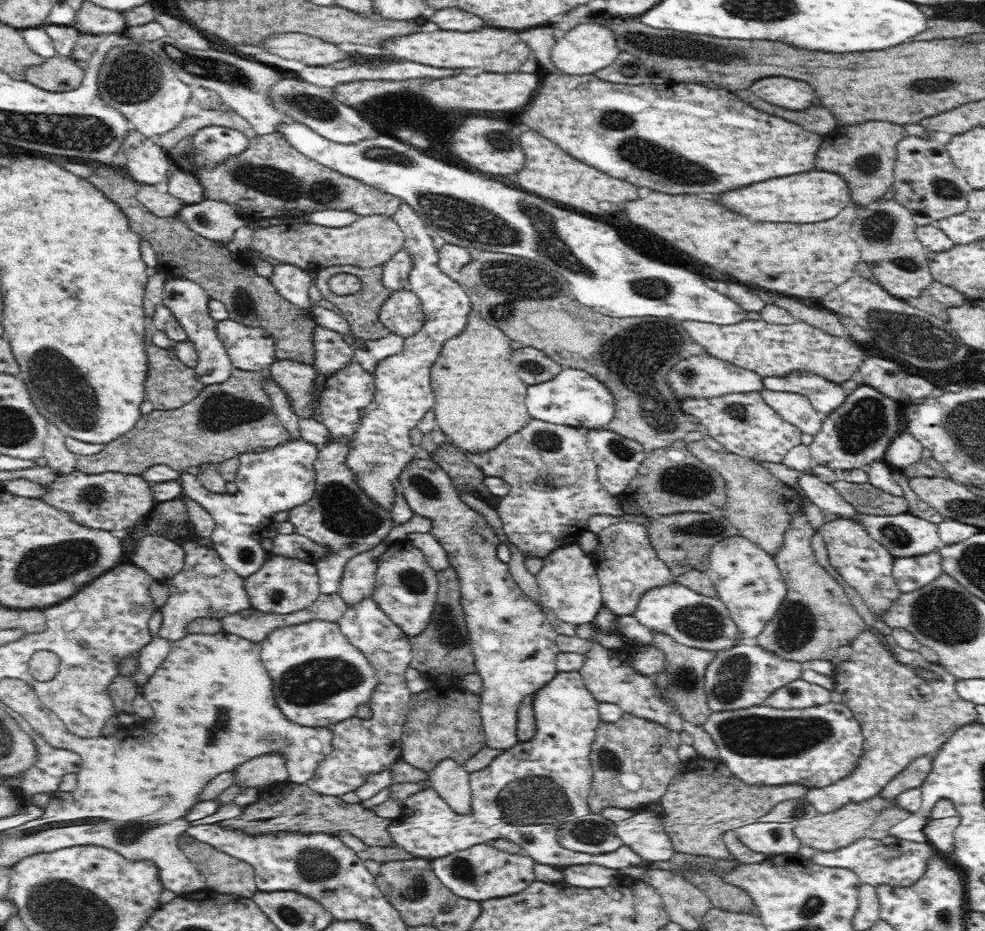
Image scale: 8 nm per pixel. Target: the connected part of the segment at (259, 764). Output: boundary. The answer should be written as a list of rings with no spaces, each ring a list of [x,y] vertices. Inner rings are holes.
[[[278,752],[251,758],[235,768],[234,786],[261,790],[289,780],[286,764],[287,759]]]

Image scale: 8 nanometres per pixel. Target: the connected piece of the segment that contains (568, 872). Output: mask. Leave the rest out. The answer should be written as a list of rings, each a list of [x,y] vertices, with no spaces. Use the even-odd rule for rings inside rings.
[[[576,864],[565,867],[563,881],[571,886],[599,889],[612,884],[619,870],[596,864]]]

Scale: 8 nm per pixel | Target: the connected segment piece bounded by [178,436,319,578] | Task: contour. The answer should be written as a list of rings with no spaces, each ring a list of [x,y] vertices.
[[[298,436],[278,446],[268,448],[262,453],[244,453],[239,455],[240,465],[235,476],[238,490],[235,493],[210,492],[200,484],[194,474],[180,474],[178,481],[182,485],[183,494],[187,494],[194,502],[200,504],[216,524],[211,535],[211,547],[221,559],[231,568],[236,575],[248,577],[260,571],[260,567],[266,562],[269,551],[266,549],[266,542],[270,540],[265,537],[266,531],[271,529],[274,523],[274,516],[283,511],[292,511],[301,504],[308,502],[316,490],[317,472],[313,468],[314,461],[318,456],[318,448],[308,440]]]

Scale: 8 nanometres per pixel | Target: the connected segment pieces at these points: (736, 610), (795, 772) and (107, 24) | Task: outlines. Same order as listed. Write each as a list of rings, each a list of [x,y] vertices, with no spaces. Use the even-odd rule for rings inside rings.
[[[742,536],[722,540],[712,548],[709,554],[707,574],[713,588],[716,590],[716,597],[728,607],[730,617],[732,617],[732,621],[738,627],[738,634],[736,636],[738,636],[739,640],[756,638],[764,630],[766,623],[774,618],[788,592],[774,556],[764,551],[760,545],[756,545]]]
[[[843,702],[790,710],[762,704],[713,712],[702,727],[717,744],[718,760],[746,786],[803,784],[809,789],[825,788],[850,775],[863,755],[860,723]]]
[[[84,1],[82,7],[77,10],[75,22],[82,34],[118,35],[125,33],[128,28],[123,13],[88,1]]]

